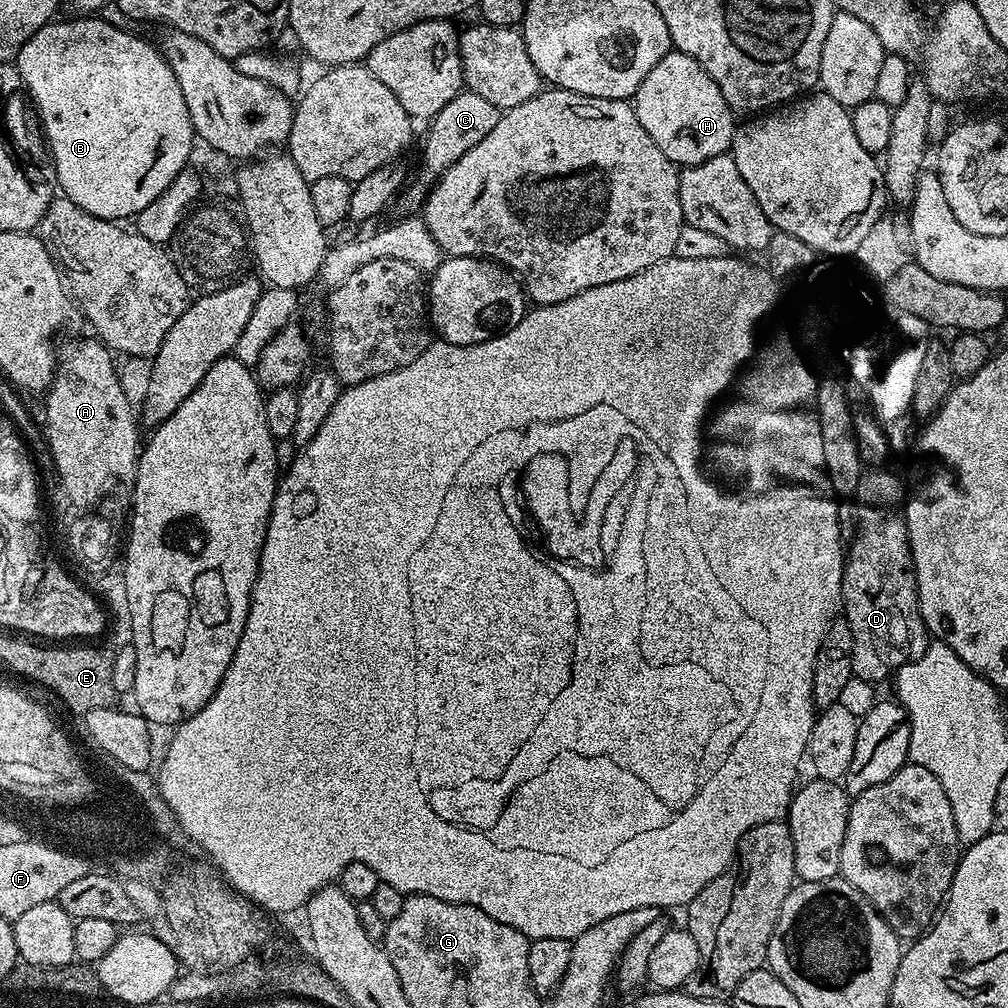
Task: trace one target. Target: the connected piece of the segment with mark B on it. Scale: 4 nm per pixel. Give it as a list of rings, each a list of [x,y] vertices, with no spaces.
[[[76,18],[80,20],[60,20],[53,19],[51,22],[43,24],[35,34],[20,48],[14,61],[20,77],[24,79],[24,88],[34,105],[38,119],[42,125],[42,131],[46,137],[48,151],[52,157],[52,167],[56,170],[56,184],[63,195],[70,198],[78,206],[82,206],[84,212],[94,214],[103,220],[113,222],[124,222],[124,219],[134,218],[158,194],[162,194],[178,178],[180,172],[189,167],[188,159],[192,156],[192,140],[194,133],[190,122],[190,110],[186,110],[186,98],[182,98],[182,86],[178,86],[178,78],[174,70],[165,62],[164,56],[160,53],[159,47],[155,43],[143,40],[140,36],[135,36],[132,32],[127,32],[124,28],[119,28],[116,24],[111,24],[104,18]]]

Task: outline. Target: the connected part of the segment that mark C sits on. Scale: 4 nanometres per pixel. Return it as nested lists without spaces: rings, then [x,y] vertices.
[[[462,90],[457,96],[450,98],[450,102],[446,102],[446,106],[442,106],[442,110],[438,110],[438,114],[432,117],[427,125],[428,133],[424,136],[424,172],[432,177],[418,177],[413,182],[412,189],[403,193],[405,202],[423,205],[433,187],[433,178],[438,178],[447,168],[454,166],[454,162],[458,162],[458,158],[462,158],[466,150],[474,150],[474,146],[478,146],[478,142],[482,142],[482,138],[486,138],[486,134],[490,134],[494,126],[498,126],[500,115],[502,109],[494,106],[494,102],[486,102],[486,98],[481,98],[479,94]]]

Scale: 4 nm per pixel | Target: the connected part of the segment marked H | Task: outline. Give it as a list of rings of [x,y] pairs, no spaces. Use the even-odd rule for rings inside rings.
[[[669,50],[660,59],[658,66],[654,66],[650,74],[646,74],[642,86],[638,86],[634,107],[638,122],[642,122],[642,130],[646,130],[650,138],[654,138],[658,150],[662,150],[662,154],[666,154],[666,158],[677,166],[701,164],[715,156],[725,155],[732,147],[734,113],[726,98],[722,98],[722,90],[718,90],[714,78],[710,78],[710,74],[706,74],[706,70],[702,70],[702,66],[698,66],[698,62],[686,54]]]

